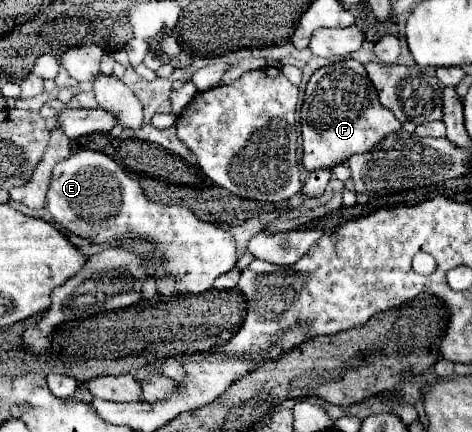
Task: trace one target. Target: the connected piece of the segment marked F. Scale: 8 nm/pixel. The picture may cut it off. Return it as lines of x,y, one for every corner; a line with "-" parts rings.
340,60
340,62
328,64
312,74
312,78
308,80
308,86
306,86
306,94
304,94
300,124
302,124
302,140
304,140
304,144
302,144
302,148
304,148
302,168
306,172
324,170
324,168
334,170
336,166
346,164
348,158
354,154
372,152
386,136
396,134
402,128
400,120
378,102
376,88
368,80
364,64
358,60

